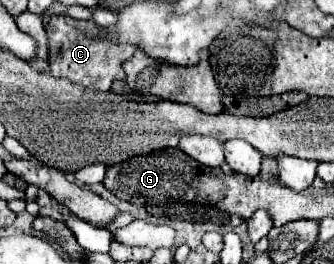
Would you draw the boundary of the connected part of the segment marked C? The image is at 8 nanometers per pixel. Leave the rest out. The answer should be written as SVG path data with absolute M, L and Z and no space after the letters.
M53 16L49 20L49 24L45 26L45 30L47 30L47 38L49 38L49 68L51 68L53 76L67 78L75 84L81 84L81 86L93 88L93 90L109 90L115 80L125 80L123 62L133 56L135 46L131 46L131 44L113 44L113 42L99 40L97 34L101 32L101 28L95 22L75 20L75 18L69 18L69 16Z

